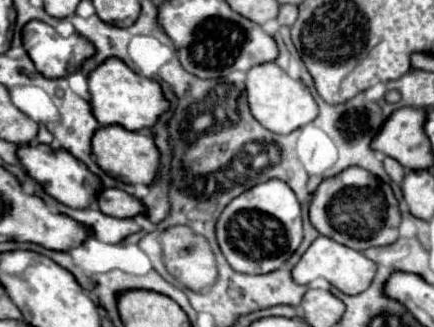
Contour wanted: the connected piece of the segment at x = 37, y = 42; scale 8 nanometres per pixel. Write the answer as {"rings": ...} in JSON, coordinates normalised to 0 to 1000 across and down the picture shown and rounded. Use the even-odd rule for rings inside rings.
{"rings":[[[71,61],[62,73],[62,86],[53,86],[53,141],[67,165],[67,177],[76,183],[81,208],[90,208],[90,220],[104,239],[145,239],[159,232],[168,220],[177,220],[191,202],[191,183],[210,177],[224,153],[219,141],[200,122],[200,116],[182,116],[182,104],[164,104],[159,116],[145,116],[127,98],[122,80],[94,67],[94,61]]]}

